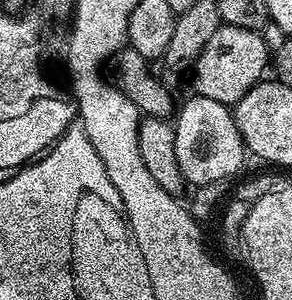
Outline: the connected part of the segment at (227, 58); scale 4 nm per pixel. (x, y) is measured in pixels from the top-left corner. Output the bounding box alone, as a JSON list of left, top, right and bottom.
[191,25,270,108]

